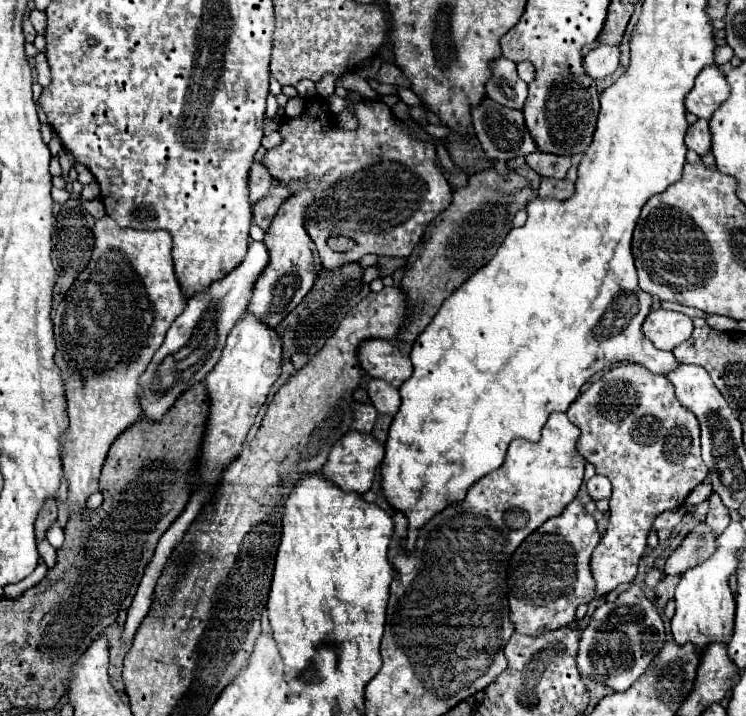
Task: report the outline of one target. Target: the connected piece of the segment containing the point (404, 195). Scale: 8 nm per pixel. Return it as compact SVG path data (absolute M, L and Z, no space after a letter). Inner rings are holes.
M315 96L307 102L305 114L301 118L285 120L279 126L283 142L277 148L267 150L263 164L273 172L275 180L289 180L293 184L293 192L301 188L315 188L317 200L309 206L307 218L307 232L313 238L321 262L327 270L337 270L347 262L359 262L365 254L377 256L409 256L413 248L419 244L421 236L429 222L439 216L451 204L451 186L445 180L439 162L437 162L437 148L431 142L423 142L413 136L389 110L385 102L377 100L361 100L353 108L359 128L353 131L340 129L331 124L331 112L327 108L325 98ZM387 214L397 214L391 220L385 220ZM329 236L347 236L355 240L355 248L345 254L333 252L327 248Z

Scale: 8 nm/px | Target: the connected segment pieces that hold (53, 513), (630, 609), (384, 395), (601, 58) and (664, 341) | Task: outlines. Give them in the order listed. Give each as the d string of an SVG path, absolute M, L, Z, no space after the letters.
M49 500L49 504L45 504L45 508L41 510L41 514L37 516L37 524L35 524L35 536L37 540L45 540L45 534L49 530L49 526L57 520L57 500Z
M633 584L629 590L621 592L615 602L605 602L593 612L589 626L581 632L577 654L579 674L609 686L615 692L627 690L645 672L665 640L667 634L657 608L647 600L643 588Z
M371 380L369 382L369 398L381 414L395 416L399 410L399 400L401 400L399 390L385 380Z
M597 46L585 56L583 68L593 80L611 76L619 68L619 48L617 46Z
M663 308L649 312L649 316L643 324L643 334L659 350L673 350L681 342L689 340L691 332L693 332L691 316L687 316L683 312L663 310Z

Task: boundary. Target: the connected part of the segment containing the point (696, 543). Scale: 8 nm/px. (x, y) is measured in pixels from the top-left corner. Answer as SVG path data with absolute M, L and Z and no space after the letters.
M705 524L695 526L687 534L679 550L675 550L667 558L663 574L683 574L687 568L693 568L693 564L699 564L701 560L705 560L705 556L713 554L713 544L715 544L715 534L709 532Z

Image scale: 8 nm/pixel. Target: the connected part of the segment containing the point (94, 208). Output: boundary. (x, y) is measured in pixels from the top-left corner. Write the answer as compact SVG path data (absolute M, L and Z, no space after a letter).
M96 198L95 200L91 200L89 202L83 202L80 199L78 199L82 206L95 218L95 219L101 219L103 216L105 216L105 207L103 202L101 202L100 198Z

